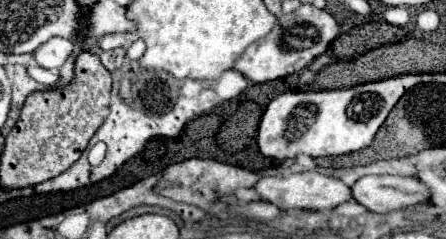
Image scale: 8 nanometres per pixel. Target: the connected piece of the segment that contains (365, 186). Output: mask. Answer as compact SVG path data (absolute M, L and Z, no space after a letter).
M363 176L351 186L351 194L361 206L377 214L429 200L421 180L403 176Z

